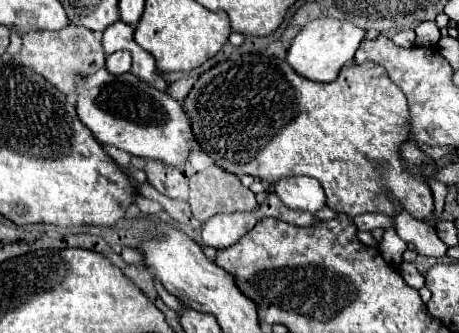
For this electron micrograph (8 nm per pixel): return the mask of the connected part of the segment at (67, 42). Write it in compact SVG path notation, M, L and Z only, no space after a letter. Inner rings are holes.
M69 25L61 31L27 31L23 35L23 47L17 57L25 67L31 67L63 93L73 93L77 75L95 73L105 65L105 53L97 35L85 27L75 25Z

